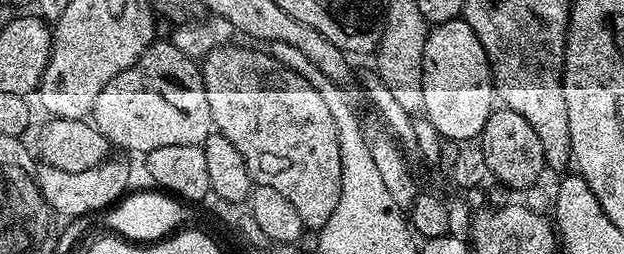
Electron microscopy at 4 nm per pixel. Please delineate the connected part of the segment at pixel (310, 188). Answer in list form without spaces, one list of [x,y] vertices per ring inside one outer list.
[[[231,42],[222,48],[212,50],[208,55],[202,57],[200,67],[204,82],[204,94],[208,94],[208,110],[212,110],[214,128],[221,132],[224,138],[228,138],[228,142],[232,142],[232,146],[236,146],[236,150],[240,150],[240,158],[244,158],[244,166],[248,166],[251,181],[255,185],[270,186],[277,193],[284,194],[285,198],[288,198],[288,201],[296,206],[296,211],[300,214],[307,229],[320,230],[323,228],[328,222],[328,218],[332,218],[332,210],[336,210],[336,202],[340,202],[342,171],[340,170],[340,134],[336,130],[336,118],[332,118],[332,110],[328,110],[320,90],[316,90],[304,78],[300,78],[300,74],[296,74],[296,70],[280,63],[275,56],[270,55],[269,51],[257,52],[254,48],[241,48],[238,42]]]

